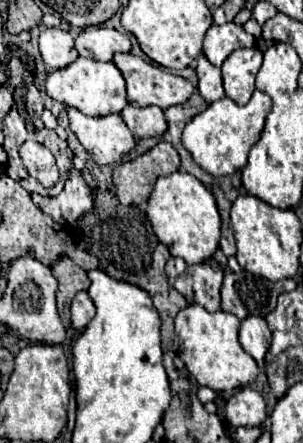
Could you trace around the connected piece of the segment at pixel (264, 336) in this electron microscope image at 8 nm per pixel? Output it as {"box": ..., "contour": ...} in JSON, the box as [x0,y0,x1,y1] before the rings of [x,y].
{"box":[240,317,272,367],"contour":[[[246,317],[240,325],[240,343],[244,347],[244,351],[254,357],[254,361],[262,367],[264,365],[264,357],[268,353],[272,335],[270,335],[270,327],[266,323],[266,319],[260,317]]]}

